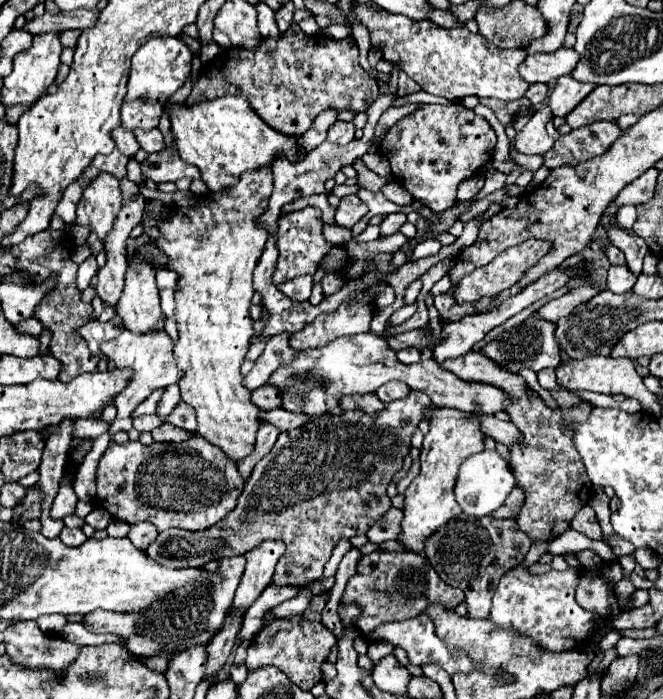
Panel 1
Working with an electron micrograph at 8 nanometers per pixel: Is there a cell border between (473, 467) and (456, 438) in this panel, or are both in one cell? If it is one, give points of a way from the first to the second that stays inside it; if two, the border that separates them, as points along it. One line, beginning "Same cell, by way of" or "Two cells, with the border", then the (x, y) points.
Two cells, with the border (463, 513), (454, 492), (460, 466), (469, 457), (479, 454), (485, 449)

